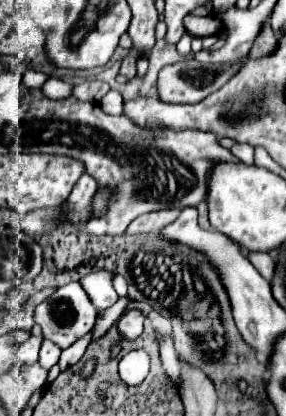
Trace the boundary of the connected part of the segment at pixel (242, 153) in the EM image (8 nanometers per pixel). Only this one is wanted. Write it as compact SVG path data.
M234 143L232 145L232 149L230 149L230 153L236 157L236 159L240 159L242 163L254 163L254 149L250 147L250 145L240 145L240 143Z

